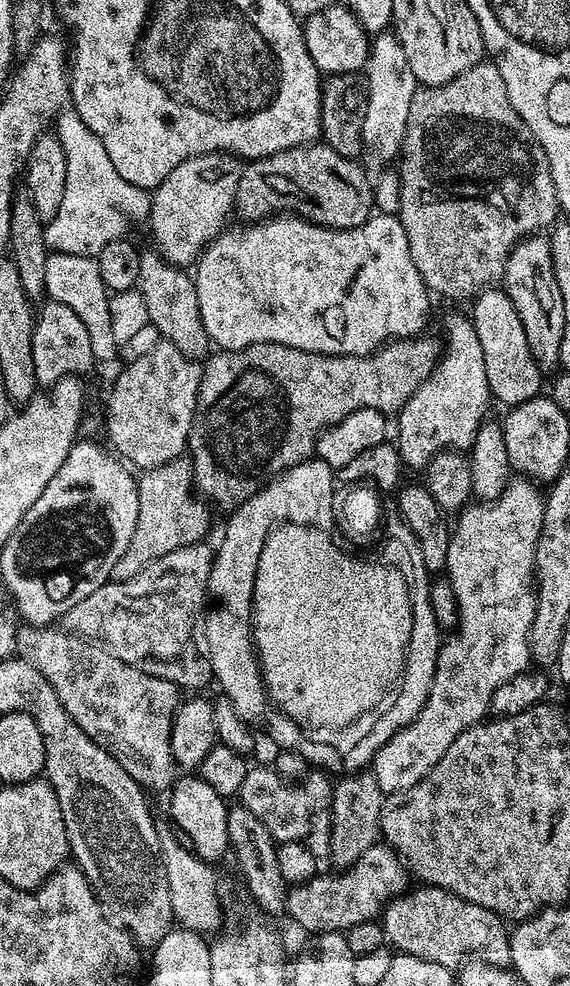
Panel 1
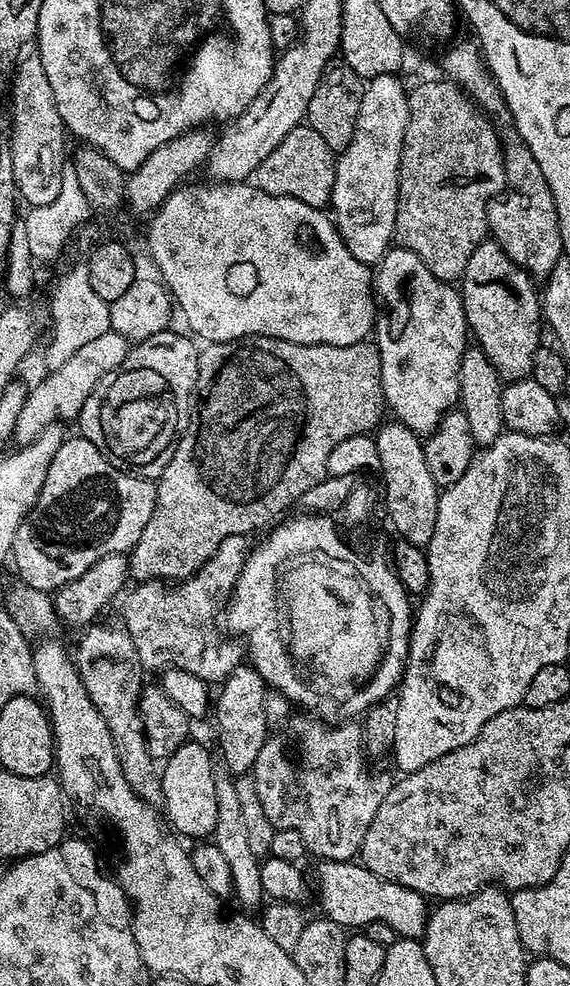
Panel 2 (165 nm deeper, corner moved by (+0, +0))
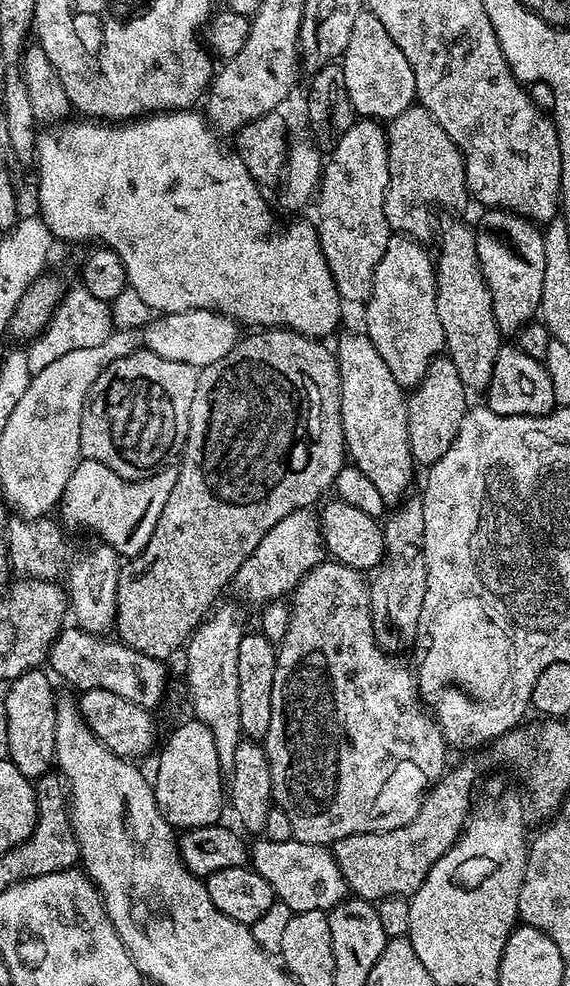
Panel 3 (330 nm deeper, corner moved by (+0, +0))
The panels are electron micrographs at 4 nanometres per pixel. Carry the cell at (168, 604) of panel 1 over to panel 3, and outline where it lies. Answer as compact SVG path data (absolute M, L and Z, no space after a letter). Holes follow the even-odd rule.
M303 508L294 514L286 514L286 518L282 518L282 522L271 528L262 542L258 542L254 554L242 562L234 577L234 588L236 584L238 591L245 592L250 603L267 606L287 597L296 591L300 579L325 559L322 520L314 513Z

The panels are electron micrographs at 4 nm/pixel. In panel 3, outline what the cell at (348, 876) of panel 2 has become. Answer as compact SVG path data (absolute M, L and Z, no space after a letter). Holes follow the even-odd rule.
M260 838L250 848L250 866L266 882L270 882L272 895L277 901L285 903L292 913L306 910L331 912L342 901L349 899L350 891L338 862L332 857L331 847L323 844L307 844L295 838L286 842L274 842Z

